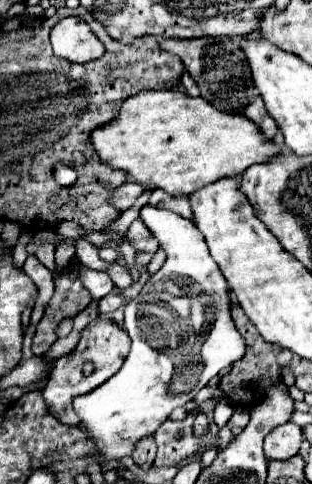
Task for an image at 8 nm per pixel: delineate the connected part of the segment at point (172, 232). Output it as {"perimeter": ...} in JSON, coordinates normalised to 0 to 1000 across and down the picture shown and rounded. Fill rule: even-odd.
{"perimeter":[[[458,424],[446,436],[446,448],[478,469],[490,490],[503,490],[503,498],[516,502],[516,514],[535,523],[535,539],[497,568],[484,568],[484,576],[471,581],[446,614],[426,618],[401,634],[401,684],[413,688],[426,713],[420,713],[420,729],[407,733],[394,758],[324,800],[234,829],[234,841],[247,857],[260,862],[260,882],[272,882],[272,890],[292,899],[285,903],[292,915],[317,928],[311,952],[324,957],[330,948],[362,952],[362,948],[413,944],[446,907],[490,899],[503,882],[522,870],[535,870],[554,845],[587,841],[599,829],[625,824],[625,816],[689,775],[702,775],[708,762],[740,758],[753,746],[766,746],[792,721],[785,700],[760,684],[747,655],[740,655],[740,597],[702,548],[670,527],[663,502],[644,490],[638,473],[619,465],[619,457],[599,457],[554,436],[529,436],[490,424]],[[529,576],[574,581],[574,593],[580,593],[574,630],[535,630],[522,622],[516,605],[535,601]]]}

